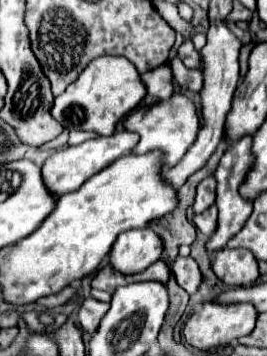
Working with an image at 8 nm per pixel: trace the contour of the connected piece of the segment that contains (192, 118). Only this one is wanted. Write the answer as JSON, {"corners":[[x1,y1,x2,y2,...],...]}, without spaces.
{"corners":[[175,93,169,101,157,101,151,107,135,109,133,113,129,113,125,117,123,127,141,137,137,147,131,151,133,155,159,151,161,153,161,165,173,167,173,165,177,165,181,161,181,157,185,155,185,151,191,147,191,143,197,137,199,115,197,115,195,103,191,99,187,99,183,93]]}

